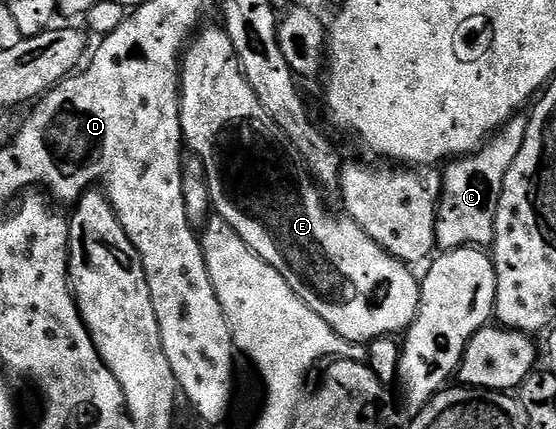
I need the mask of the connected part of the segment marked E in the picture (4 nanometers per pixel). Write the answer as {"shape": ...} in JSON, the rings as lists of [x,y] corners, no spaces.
{"shape":[[[200,28],[196,32],[181,58],[179,114],[181,115],[181,127],[183,128],[183,139],[186,148],[194,156],[204,161],[208,191],[211,194],[210,204],[213,206],[214,212],[221,219],[225,219],[225,223],[229,223],[229,227],[233,227],[233,231],[237,231],[237,235],[241,235],[243,242],[261,259],[265,259],[265,263],[269,263],[269,267],[277,270],[285,279],[285,283],[289,283],[289,287],[293,287],[295,294],[313,311],[317,311],[317,315],[321,315],[321,319],[325,319],[325,323],[329,323],[329,327],[333,327],[333,331],[337,331],[337,335],[341,335],[350,341],[370,343],[378,338],[399,335],[410,329],[415,321],[415,316],[419,313],[419,298],[421,296],[421,281],[418,276],[414,277],[411,274],[414,273],[412,266],[397,260],[393,255],[389,255],[389,251],[385,251],[377,242],[369,239],[369,235],[365,235],[365,231],[354,219],[346,215],[334,217],[323,206],[324,194],[311,178],[307,164],[303,162],[303,158],[298,153],[292,150],[290,141],[284,138],[282,131],[277,127],[277,123],[271,120],[269,111],[265,111],[265,107],[261,107],[261,99],[257,99],[257,95],[253,93],[253,87],[249,87],[249,83],[243,74],[243,68],[239,65],[237,55],[233,51],[233,43],[229,39],[226,28],[207,28]]]}

